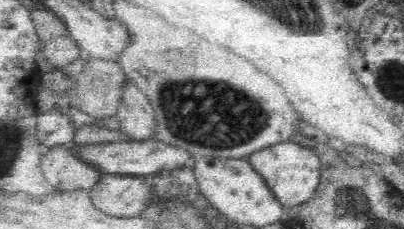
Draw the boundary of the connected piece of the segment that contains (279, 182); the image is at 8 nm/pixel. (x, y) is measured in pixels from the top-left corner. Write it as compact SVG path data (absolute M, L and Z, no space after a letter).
M292 139L252 153L247 159L284 208L295 207L303 201L311 200L324 180L325 174L319 156L312 149Z

